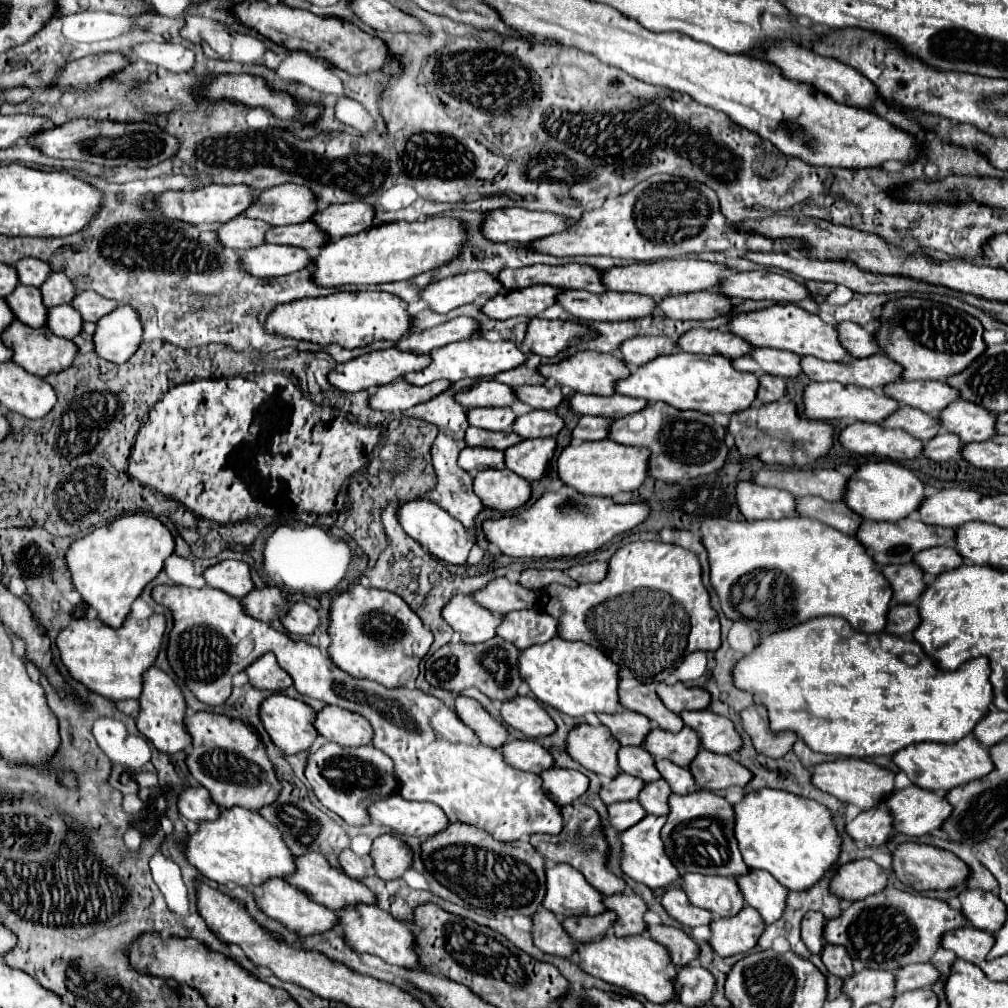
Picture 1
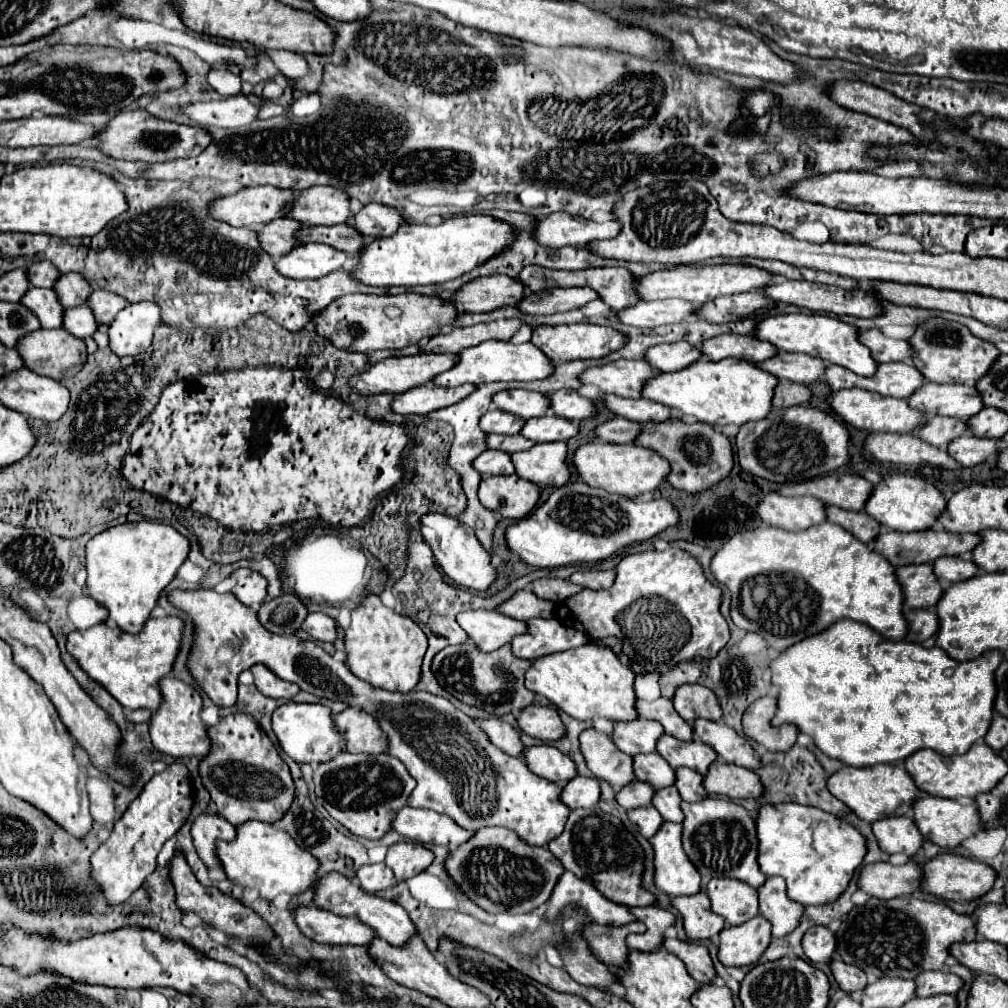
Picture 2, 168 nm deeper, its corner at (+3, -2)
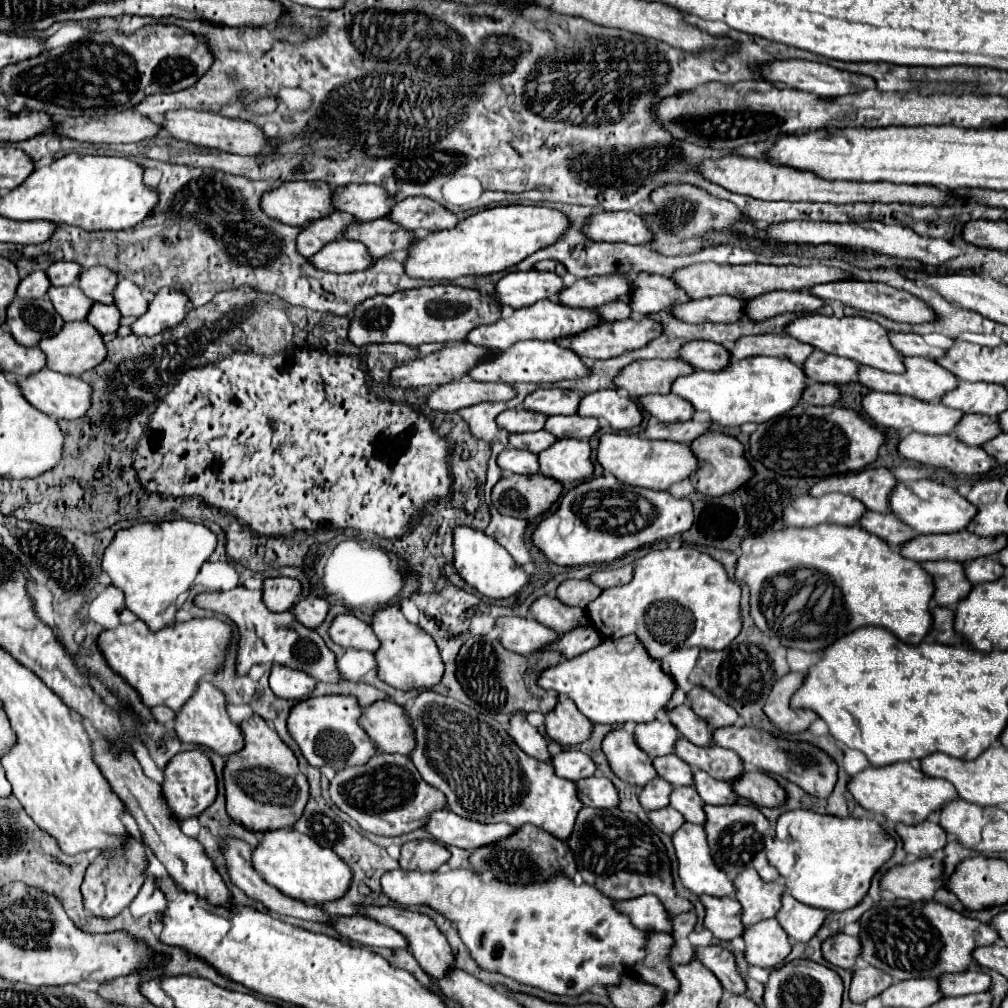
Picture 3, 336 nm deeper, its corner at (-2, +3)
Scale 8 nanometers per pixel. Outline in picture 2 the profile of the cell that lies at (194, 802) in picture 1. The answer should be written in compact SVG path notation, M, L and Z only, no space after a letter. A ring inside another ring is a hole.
M201 813L191 825L191 835L199 857L209 869L213 869L219 865L219 859L215 857L215 841L235 837L235 827L221 815Z

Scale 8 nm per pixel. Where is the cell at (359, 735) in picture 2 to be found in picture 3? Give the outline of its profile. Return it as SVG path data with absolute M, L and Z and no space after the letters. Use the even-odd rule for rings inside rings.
M378 700L366 706L362 710L360 724L374 740L378 752L394 752L408 756L416 746L416 738L412 736L414 730L410 726L406 708L394 702Z

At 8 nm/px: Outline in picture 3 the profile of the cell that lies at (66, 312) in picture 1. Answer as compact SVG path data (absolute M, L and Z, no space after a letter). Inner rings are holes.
M96 302L96 304L92 306L92 312L88 314L88 322L90 322L94 328L98 328L100 334L118 332L118 328L120 328L120 318L122 318L122 314L120 314L120 310L118 310L114 304L108 306L108 304L100 304L100 302Z

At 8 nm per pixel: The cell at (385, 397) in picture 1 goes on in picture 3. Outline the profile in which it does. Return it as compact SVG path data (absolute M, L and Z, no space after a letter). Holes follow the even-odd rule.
M456 380L452 384L444 384L436 388L430 398L428 406L440 412L458 412L462 408L480 404L480 402L504 402L516 396L514 386L500 384L500 382L476 382L476 380Z

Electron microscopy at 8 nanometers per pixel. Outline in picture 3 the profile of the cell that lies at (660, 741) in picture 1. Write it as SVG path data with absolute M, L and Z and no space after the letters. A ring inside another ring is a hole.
M680 736L680 740L676 742L676 748L674 748L674 754L678 758L682 758L686 764L694 766L696 770L708 772L712 778L734 782L736 778L740 778L744 774L740 756L736 752L724 750L716 744L702 748L702 746L694 746L692 742L688 742L686 738Z

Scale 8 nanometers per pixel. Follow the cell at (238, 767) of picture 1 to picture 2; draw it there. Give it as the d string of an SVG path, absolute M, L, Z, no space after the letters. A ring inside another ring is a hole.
M233 713L223 717L217 725L207 727L207 735L211 739L211 749L199 763L199 775L219 815L235 827L249 819L267 823L279 819L293 801L295 785L289 767L279 757L261 725L251 715Z

